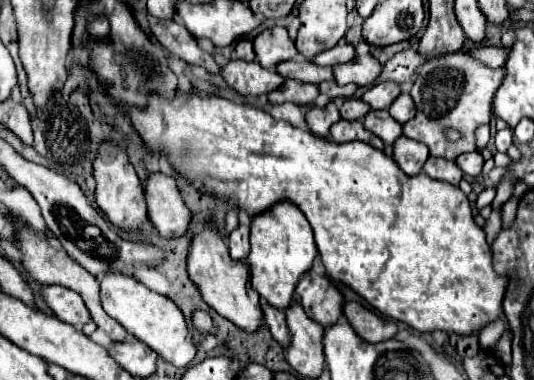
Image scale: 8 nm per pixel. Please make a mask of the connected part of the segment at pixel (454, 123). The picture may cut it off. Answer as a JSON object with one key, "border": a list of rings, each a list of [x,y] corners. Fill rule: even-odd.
{"border":[[[451,53],[425,61],[417,69],[417,79],[411,89],[417,115],[403,125],[403,135],[425,143],[433,157],[455,159],[461,153],[475,151],[475,129],[491,121],[493,93],[503,83],[503,77],[503,69],[489,69],[467,53]],[[447,129],[455,129],[459,133],[459,139],[449,141],[445,135]]]}

